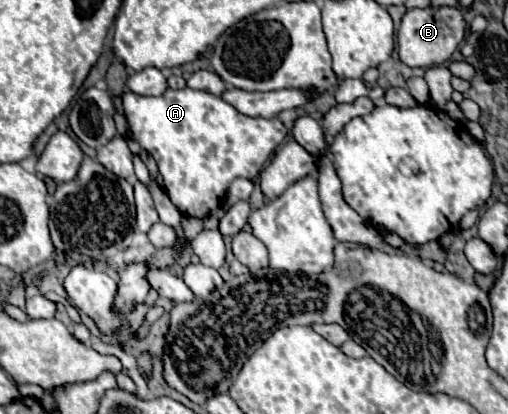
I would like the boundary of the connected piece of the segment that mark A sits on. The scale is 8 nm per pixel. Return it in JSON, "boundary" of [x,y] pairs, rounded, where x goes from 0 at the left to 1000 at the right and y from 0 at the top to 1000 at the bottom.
{"boundary":[[[327,215],[315,234],[283,234],[260,220],[244,220],[244,278],[256,307],[256,331],[276,345],[311,394],[315,423],[323,428],[323,457],[350,510],[366,524],[402,529],[413,510],[433,500],[433,481],[449,461],[449,447],[465,428],[500,432],[531,374],[551,355],[563,336],[563,307],[551,287],[516,287],[516,283],[484,283],[469,273],[457,254],[437,244],[425,229],[382,220],[382,215]]]}

